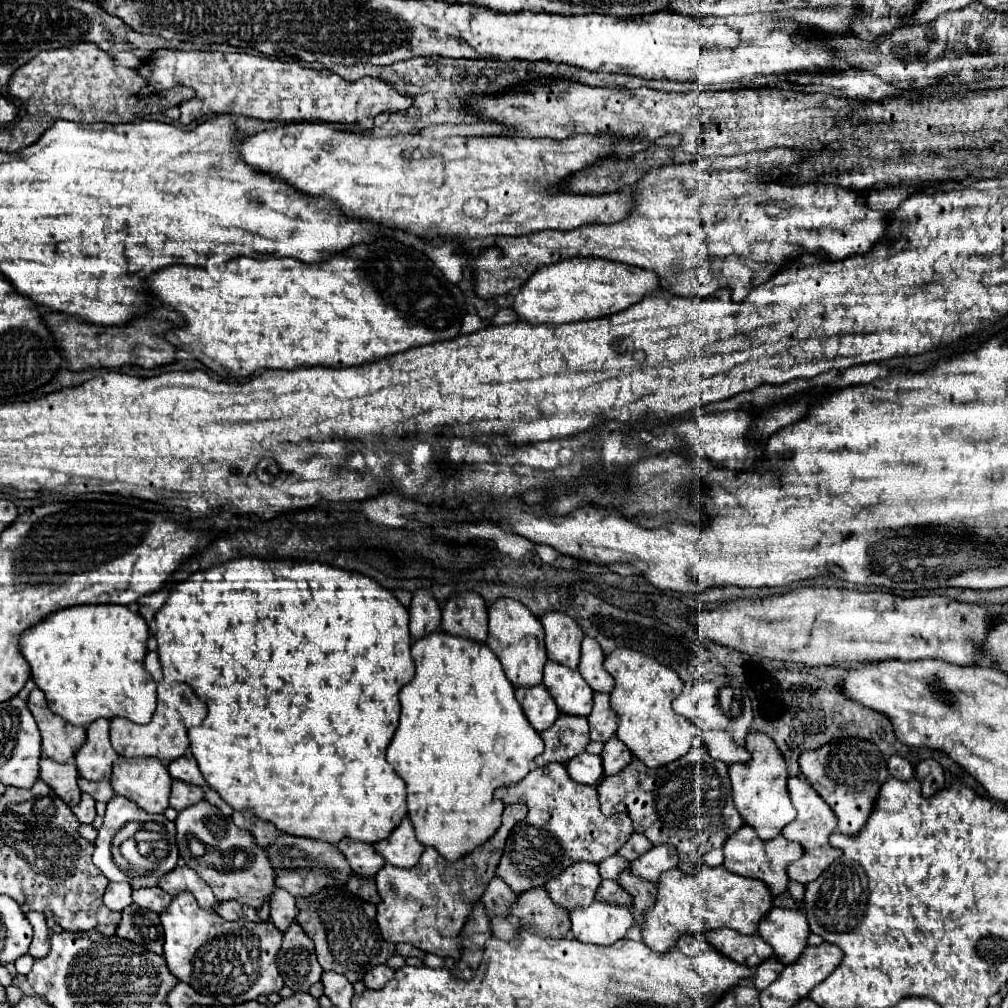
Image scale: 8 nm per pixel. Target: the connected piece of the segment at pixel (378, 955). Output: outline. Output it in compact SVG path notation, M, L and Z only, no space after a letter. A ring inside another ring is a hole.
M326 887L314 895L308 895L308 897L300 897L298 901L298 917L296 917L296 923L304 929L304 933L314 941L316 945L316 957L322 965L324 971L334 971L334 973L342 973L346 975L352 983L364 979L364 975L380 965L380 963L386 963L394 953L396 953L396 945L394 943L388 943L386 939L382 939L380 935L380 929L378 929L378 923L376 923L376 905L348 893L346 887Z

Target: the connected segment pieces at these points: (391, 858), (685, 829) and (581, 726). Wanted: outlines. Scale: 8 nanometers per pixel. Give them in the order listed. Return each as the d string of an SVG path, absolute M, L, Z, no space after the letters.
M404 817L400 821L400 825L396 829L392 829L388 839L376 841L374 847L384 857L386 863L392 863L396 867L412 867L414 863L418 863L418 859L424 851L424 845L422 843L418 845L414 827L408 817Z
M704 743L666 767L650 769L640 759L632 759L618 775L602 779L598 795L604 815L624 811L632 819L634 831L646 835L652 845L672 843L678 849L684 873L696 873L702 865L702 855L712 847L722 847L742 825L732 803L728 765L712 759Z
M562 713L554 725L540 733L540 737L546 743L546 749L542 755L534 759L538 767L548 765L552 761L556 763L568 763L572 757L580 755L588 745L588 721L586 717L566 715Z

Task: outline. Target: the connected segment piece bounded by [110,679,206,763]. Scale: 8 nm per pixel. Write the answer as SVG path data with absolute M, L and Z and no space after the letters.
M162 679L162 681L156 681L156 689L158 689L158 707L148 725L138 725L124 717L116 717L110 721L112 747L122 757L158 757L164 763L172 761L184 755L184 751L188 749L190 745L188 729L204 721L206 705L194 695L194 691L188 685L170 685Z

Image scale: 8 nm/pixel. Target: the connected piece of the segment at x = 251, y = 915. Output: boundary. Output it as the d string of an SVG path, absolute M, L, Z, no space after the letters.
M222 901L216 909L214 909L220 917L228 919L228 921L236 921L236 919L246 919L246 921L260 921L258 911L248 907L248 905L240 905L236 901Z

